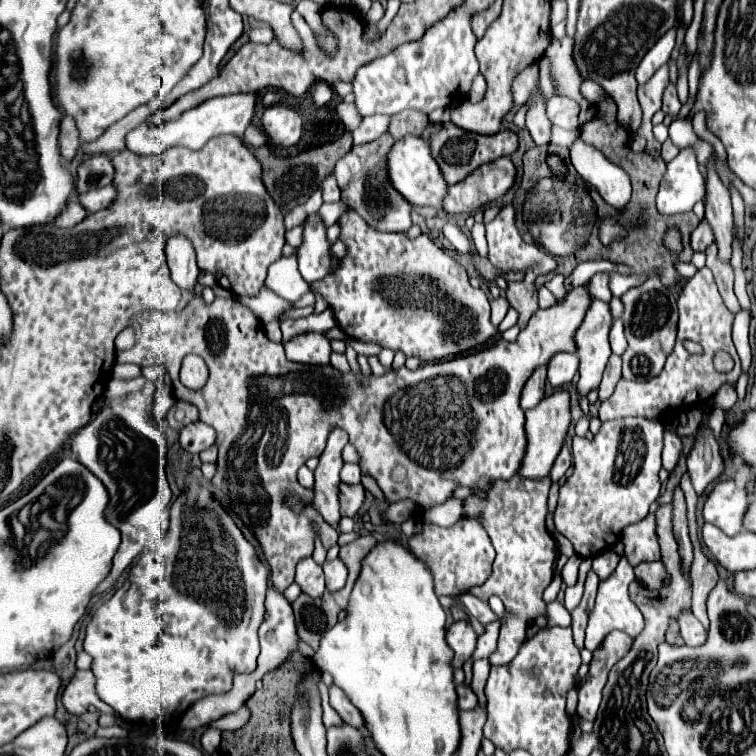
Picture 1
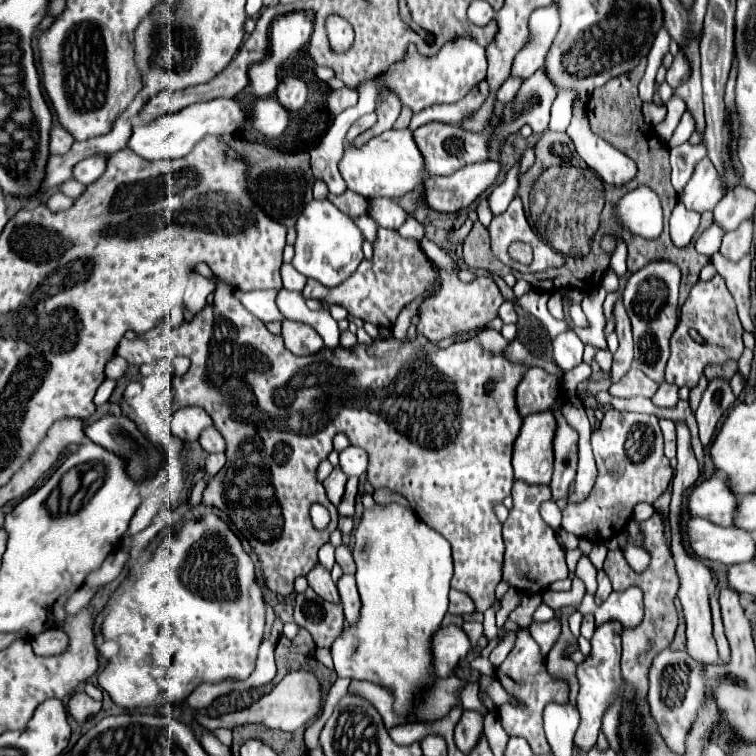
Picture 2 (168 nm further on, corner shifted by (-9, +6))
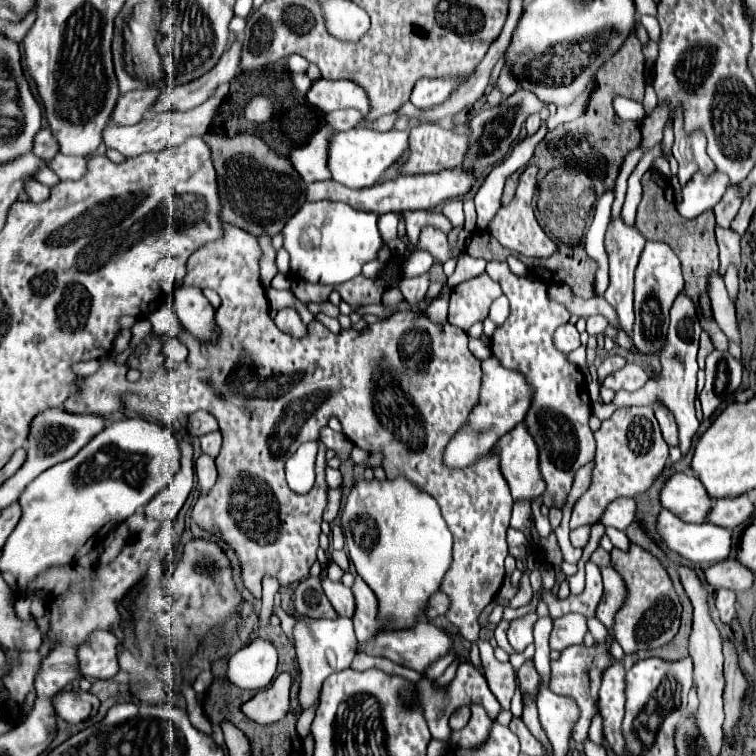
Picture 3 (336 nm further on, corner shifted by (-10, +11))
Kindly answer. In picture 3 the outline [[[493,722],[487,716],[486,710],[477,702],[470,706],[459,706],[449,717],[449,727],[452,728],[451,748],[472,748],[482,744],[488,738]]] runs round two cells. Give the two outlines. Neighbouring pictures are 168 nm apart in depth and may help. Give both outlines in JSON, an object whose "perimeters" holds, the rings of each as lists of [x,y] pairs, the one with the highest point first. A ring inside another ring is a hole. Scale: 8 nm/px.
{"perimeters":[[[[471,702],[469,709],[471,715],[467,725],[459,731],[451,733],[451,741],[448,747],[472,748],[482,744],[488,738],[493,722],[487,716],[486,710],[477,702]]],[[[459,706],[455,709],[454,713],[451,713],[449,717],[449,727],[452,731],[459,731],[467,725],[471,715],[469,706]]]]}

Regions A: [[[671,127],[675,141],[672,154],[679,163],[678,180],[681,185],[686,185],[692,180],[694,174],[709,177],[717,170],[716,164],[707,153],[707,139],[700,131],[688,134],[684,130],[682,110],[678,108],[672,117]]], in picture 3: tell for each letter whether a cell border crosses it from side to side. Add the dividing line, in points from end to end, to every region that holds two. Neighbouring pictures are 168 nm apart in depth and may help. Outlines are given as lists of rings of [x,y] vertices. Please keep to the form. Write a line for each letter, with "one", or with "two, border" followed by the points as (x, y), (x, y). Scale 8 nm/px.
A: one

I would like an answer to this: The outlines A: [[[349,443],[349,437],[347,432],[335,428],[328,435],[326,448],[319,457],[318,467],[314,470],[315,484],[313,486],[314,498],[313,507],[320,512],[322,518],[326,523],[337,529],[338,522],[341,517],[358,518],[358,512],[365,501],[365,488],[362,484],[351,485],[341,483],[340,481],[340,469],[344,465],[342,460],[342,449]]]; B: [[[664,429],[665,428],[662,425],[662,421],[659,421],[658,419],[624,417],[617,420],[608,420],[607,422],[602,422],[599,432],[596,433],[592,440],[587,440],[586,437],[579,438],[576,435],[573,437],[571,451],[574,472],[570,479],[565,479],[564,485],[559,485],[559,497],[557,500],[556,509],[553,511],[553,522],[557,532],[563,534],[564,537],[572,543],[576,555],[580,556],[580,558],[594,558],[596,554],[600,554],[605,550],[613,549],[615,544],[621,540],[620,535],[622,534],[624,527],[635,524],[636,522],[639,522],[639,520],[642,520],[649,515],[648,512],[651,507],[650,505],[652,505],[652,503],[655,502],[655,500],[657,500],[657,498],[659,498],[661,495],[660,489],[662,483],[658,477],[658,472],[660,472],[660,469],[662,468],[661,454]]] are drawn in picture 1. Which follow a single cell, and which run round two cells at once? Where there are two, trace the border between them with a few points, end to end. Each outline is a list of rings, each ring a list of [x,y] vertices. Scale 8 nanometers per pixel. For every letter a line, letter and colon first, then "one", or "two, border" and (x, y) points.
A: two, border (341, 483), (338, 487), (338, 507), (341, 516)
B: one

